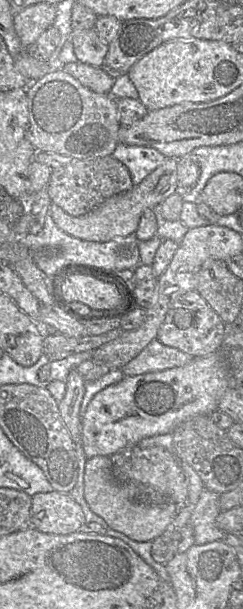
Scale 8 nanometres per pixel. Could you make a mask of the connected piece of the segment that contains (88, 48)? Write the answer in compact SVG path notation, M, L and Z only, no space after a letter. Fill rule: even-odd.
M95 28L73 30L70 40L79 62L102 67L108 52L108 45L99 38Z

